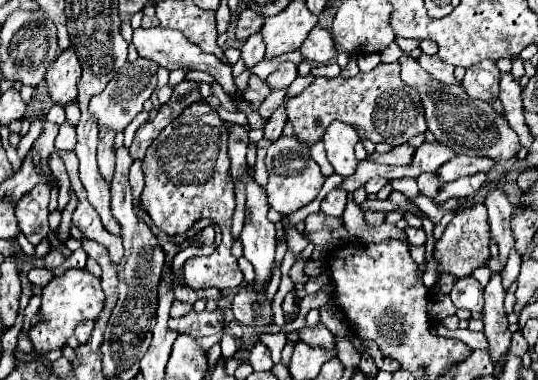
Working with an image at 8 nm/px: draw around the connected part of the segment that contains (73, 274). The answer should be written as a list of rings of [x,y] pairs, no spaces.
[[[70,267],[62,275],[52,277],[48,285],[42,289],[42,305],[38,315],[42,317],[40,323],[28,329],[28,337],[36,351],[48,353],[52,349],[60,349],[68,337],[74,333],[74,327],[80,321],[96,319],[104,307],[104,291],[100,289],[100,279],[94,277],[88,269]]]

